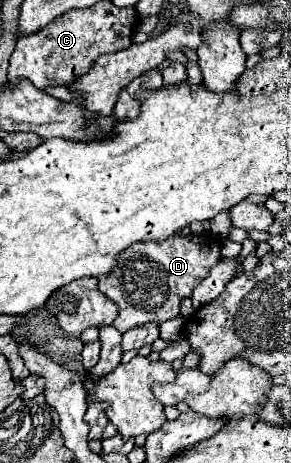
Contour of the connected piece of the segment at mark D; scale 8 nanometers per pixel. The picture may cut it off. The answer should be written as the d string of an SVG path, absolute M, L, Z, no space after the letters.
M175 233L163 241L143 241L127 247L117 255L119 263L111 273L99 277L99 291L119 305L113 327L125 333L131 327L155 321L163 323L179 315L181 301L191 297L193 289L221 261L219 241L213 235L185 237Z

